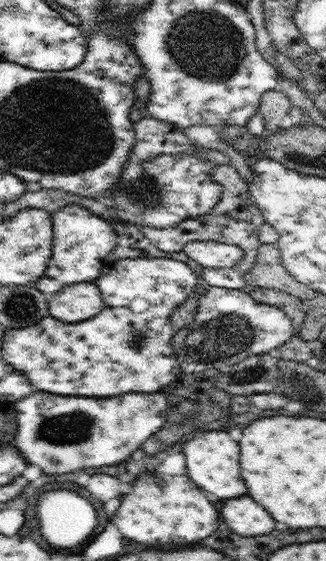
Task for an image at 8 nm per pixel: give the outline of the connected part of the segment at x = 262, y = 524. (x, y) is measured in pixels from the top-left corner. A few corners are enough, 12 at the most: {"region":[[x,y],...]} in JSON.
{"region":[[249,496],[227,500],[223,520],[241,536],[261,536],[275,520]]}

